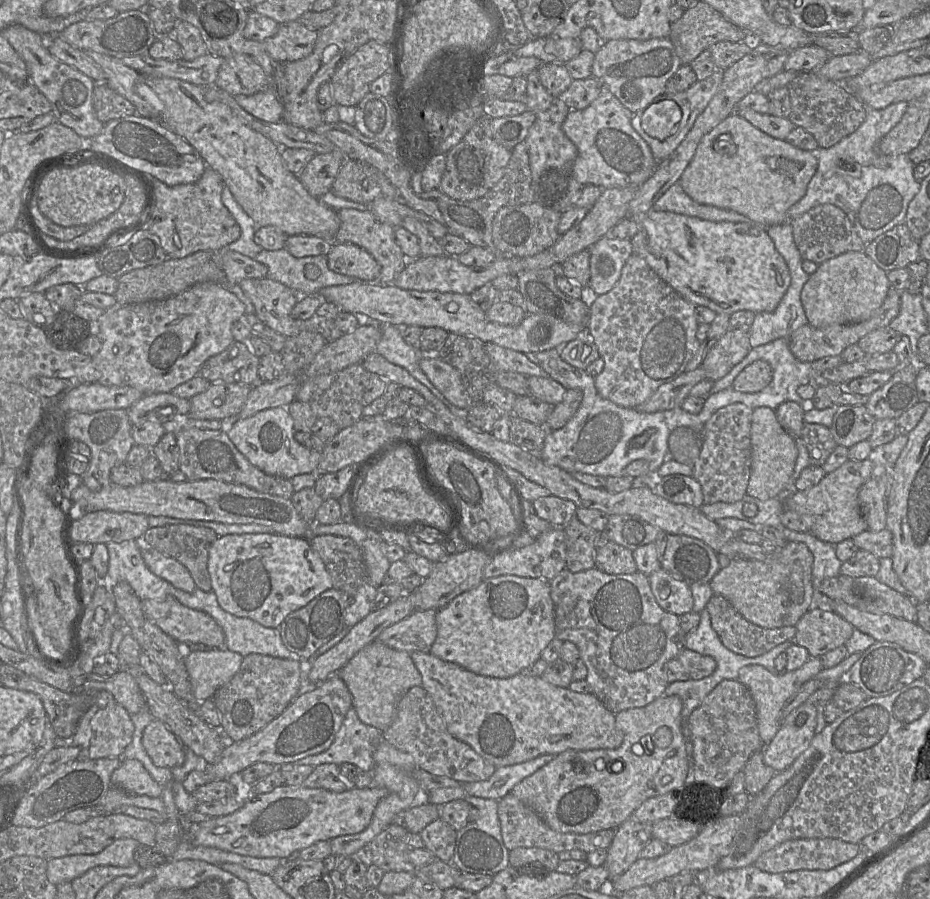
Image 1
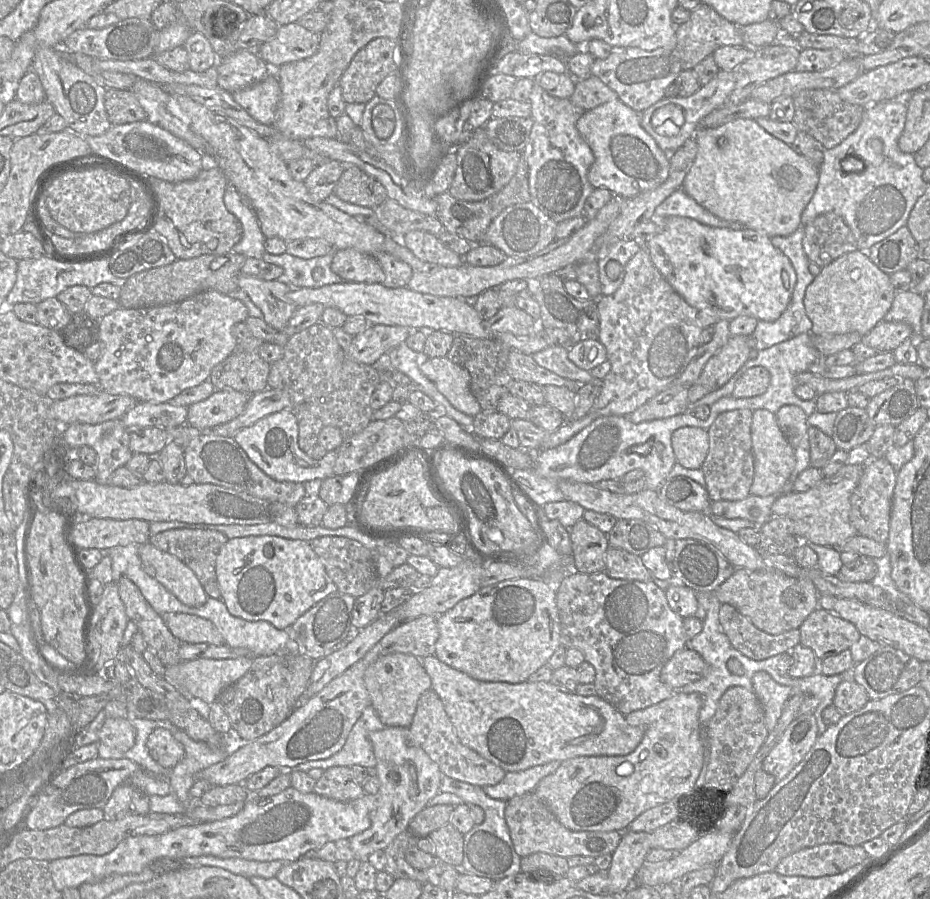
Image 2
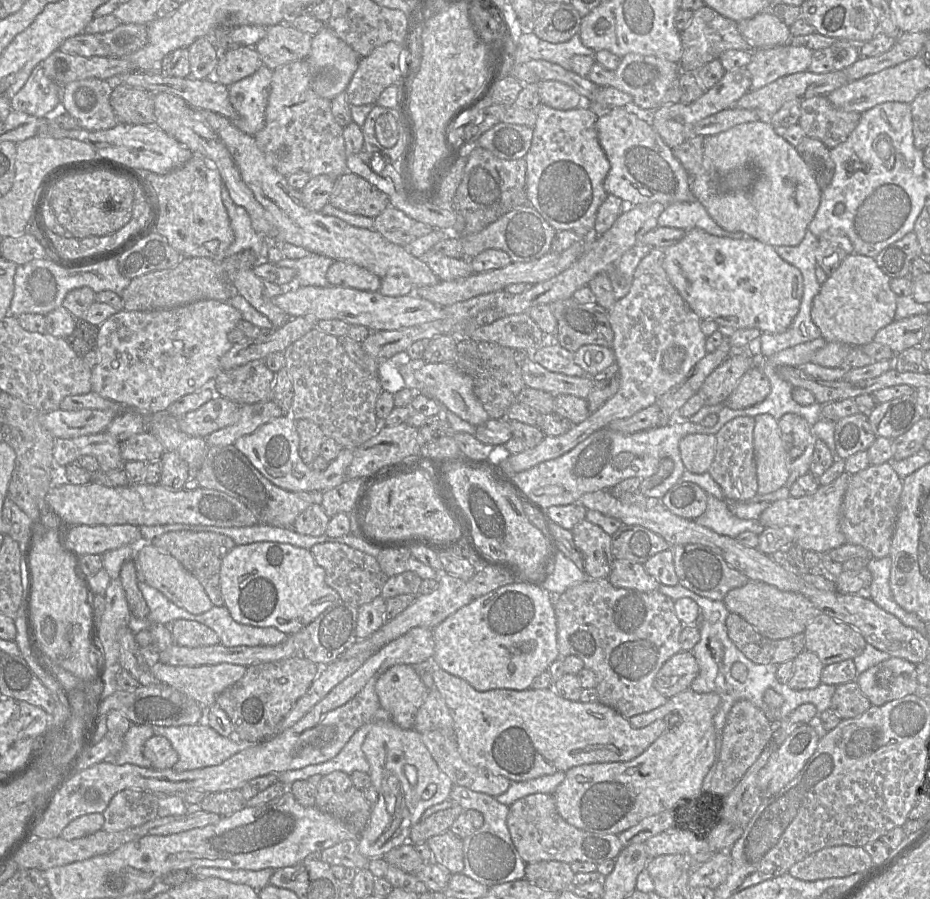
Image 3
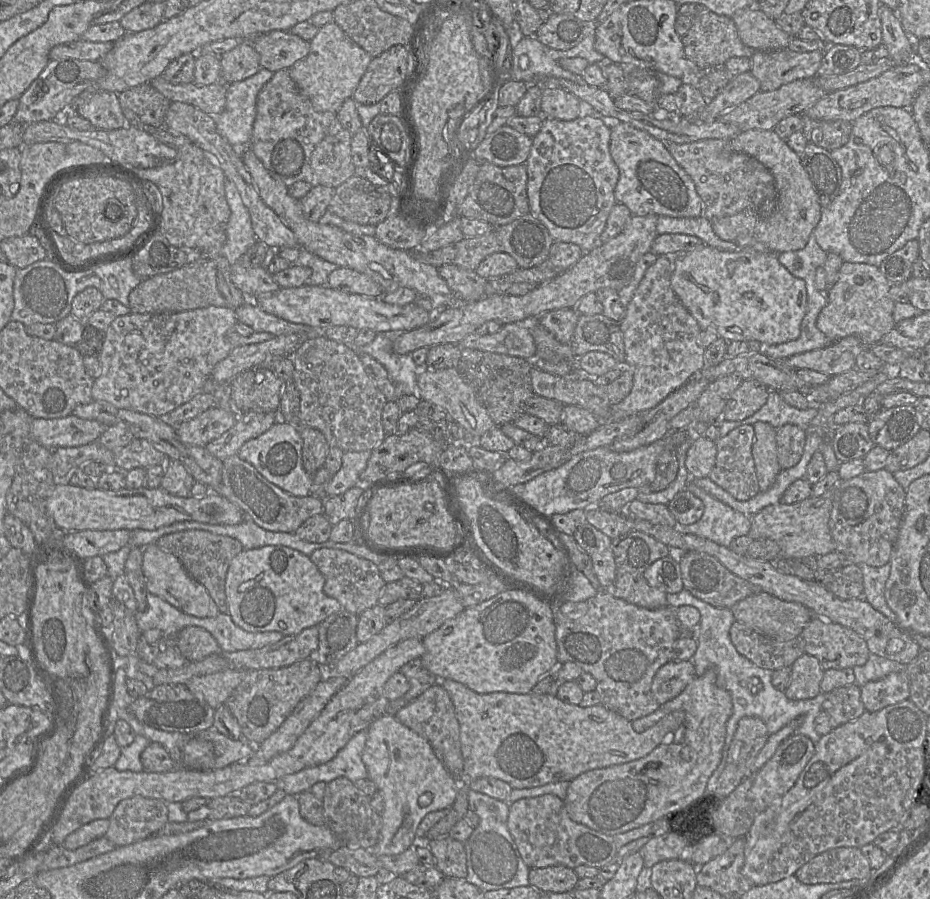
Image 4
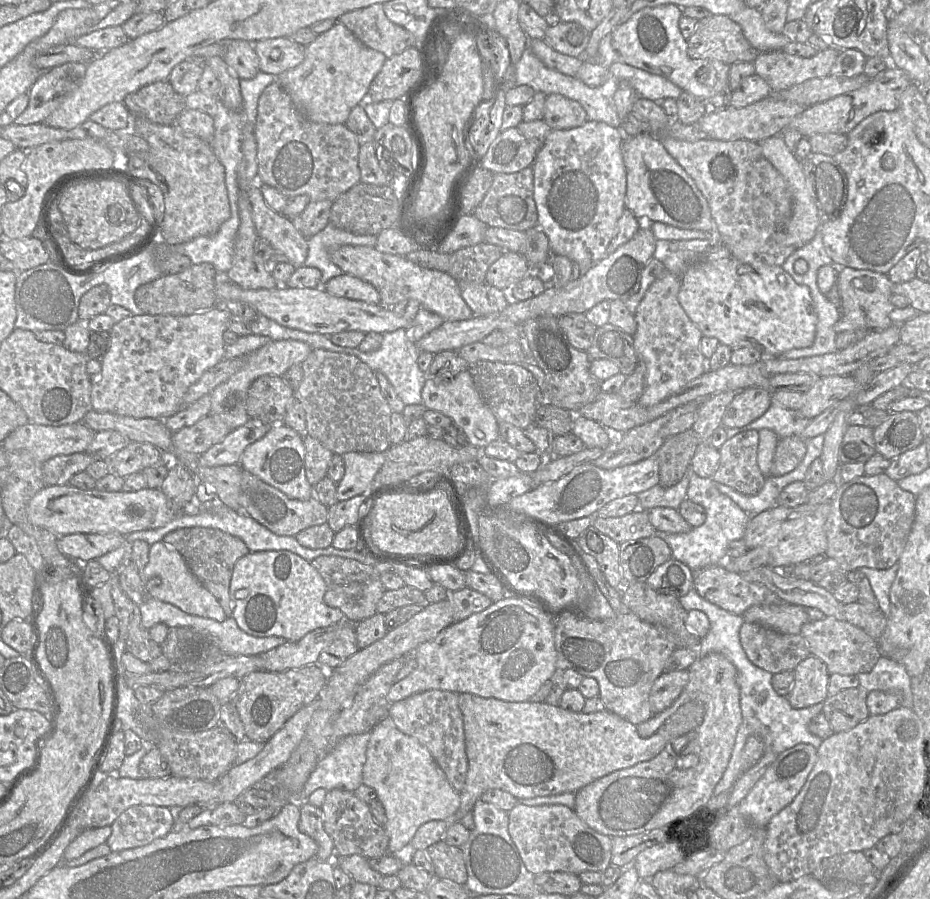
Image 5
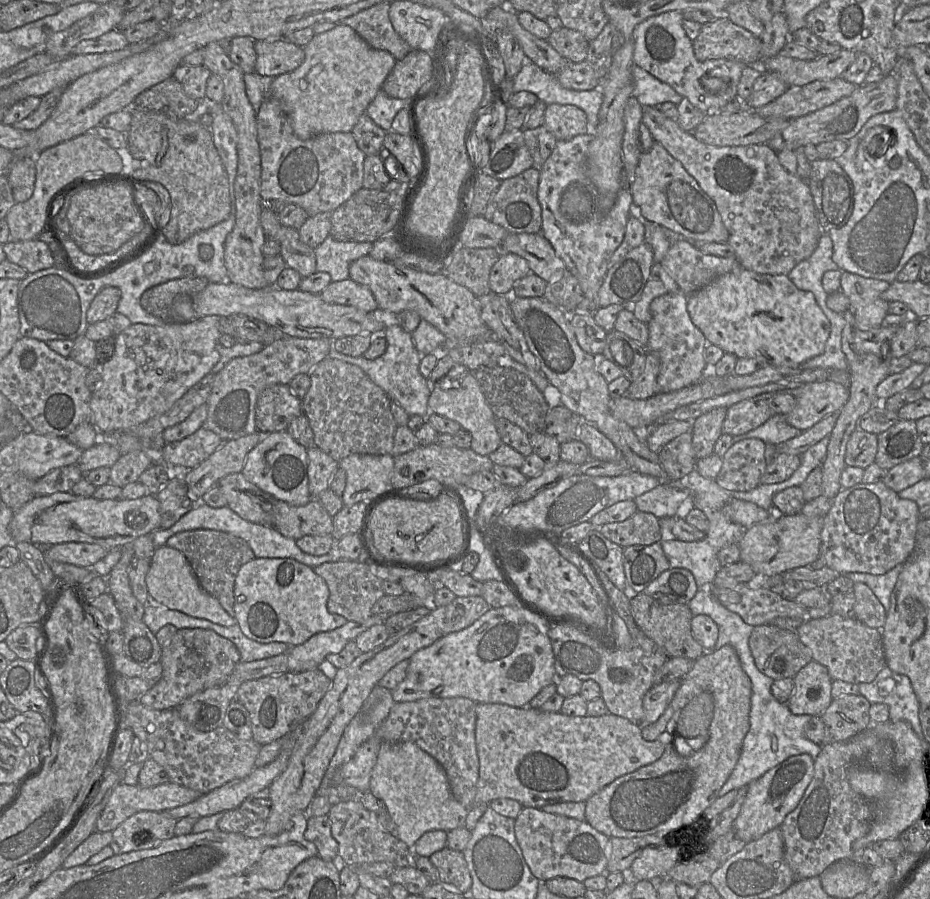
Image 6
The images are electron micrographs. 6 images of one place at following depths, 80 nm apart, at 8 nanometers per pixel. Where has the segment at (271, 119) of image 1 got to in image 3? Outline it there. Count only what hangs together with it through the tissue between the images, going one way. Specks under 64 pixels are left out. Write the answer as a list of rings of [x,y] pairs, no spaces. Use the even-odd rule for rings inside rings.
[[[262,65],[253,75],[228,86],[230,103],[238,113],[237,119],[230,122],[250,136],[264,127],[272,74]]]

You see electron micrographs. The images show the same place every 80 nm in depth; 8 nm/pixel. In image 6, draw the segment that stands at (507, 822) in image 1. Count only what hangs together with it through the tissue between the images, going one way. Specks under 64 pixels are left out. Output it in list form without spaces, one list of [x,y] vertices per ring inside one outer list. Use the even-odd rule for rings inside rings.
[[[523,807],[514,823],[515,837],[531,873],[541,882],[566,877],[583,882],[606,873],[610,838],[586,820]]]

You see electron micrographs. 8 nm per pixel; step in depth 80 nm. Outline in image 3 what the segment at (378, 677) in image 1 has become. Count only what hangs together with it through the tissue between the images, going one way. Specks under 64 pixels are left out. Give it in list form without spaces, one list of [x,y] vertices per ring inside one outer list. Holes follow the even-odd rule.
[[[397,664],[386,670],[378,678],[375,691],[380,706],[387,710],[391,715],[391,720],[403,729],[413,729],[416,713],[429,693],[429,689],[410,664]]]

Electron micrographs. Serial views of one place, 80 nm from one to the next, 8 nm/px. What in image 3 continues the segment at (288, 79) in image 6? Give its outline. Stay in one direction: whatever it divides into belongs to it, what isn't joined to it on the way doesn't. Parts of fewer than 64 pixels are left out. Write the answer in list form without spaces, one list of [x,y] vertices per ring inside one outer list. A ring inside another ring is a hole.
[[[327,25],[312,37],[307,61],[315,93],[332,100],[345,92],[357,70],[359,54],[340,39]]]

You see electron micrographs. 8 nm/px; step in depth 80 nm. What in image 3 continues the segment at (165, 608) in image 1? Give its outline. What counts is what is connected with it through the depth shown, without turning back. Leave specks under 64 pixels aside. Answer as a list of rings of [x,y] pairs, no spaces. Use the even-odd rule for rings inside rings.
[[[178,619],[170,625],[174,644],[200,647],[221,644],[219,636],[208,626],[193,620]]]

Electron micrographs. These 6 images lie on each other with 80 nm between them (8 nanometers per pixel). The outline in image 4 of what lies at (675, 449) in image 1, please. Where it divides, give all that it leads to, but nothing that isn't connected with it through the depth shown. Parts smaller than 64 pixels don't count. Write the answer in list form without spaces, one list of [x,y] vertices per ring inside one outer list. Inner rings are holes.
[[[692,436],[685,464],[692,478],[709,477],[717,456],[716,442],[705,436]]]

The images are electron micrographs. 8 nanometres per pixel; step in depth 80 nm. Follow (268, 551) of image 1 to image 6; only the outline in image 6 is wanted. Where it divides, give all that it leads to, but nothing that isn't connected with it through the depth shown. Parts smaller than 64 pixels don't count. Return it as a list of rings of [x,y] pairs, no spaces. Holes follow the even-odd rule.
[[[257,558],[238,571],[234,586],[235,618],[242,632],[260,643],[281,642],[297,646],[313,635],[339,628],[348,621],[327,608],[326,582],[308,567],[292,558]]]

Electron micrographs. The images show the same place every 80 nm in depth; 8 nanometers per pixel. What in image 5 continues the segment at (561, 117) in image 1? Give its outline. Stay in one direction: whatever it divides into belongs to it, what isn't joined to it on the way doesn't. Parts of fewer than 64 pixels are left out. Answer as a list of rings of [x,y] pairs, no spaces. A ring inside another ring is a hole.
[[[587,120],[582,126],[567,130],[552,129],[536,152],[531,166],[538,225],[548,237],[552,253],[575,261],[581,275],[607,257],[608,246],[617,235],[618,220],[626,208],[627,177],[621,150],[623,139],[621,129],[598,121]]]

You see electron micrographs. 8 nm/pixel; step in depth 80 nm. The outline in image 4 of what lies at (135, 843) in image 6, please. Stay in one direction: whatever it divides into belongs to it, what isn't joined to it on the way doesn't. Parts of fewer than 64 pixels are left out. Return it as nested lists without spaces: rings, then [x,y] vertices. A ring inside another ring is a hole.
[[[133,796],[117,804],[105,836],[116,847],[126,846],[160,833],[167,822],[165,801]]]

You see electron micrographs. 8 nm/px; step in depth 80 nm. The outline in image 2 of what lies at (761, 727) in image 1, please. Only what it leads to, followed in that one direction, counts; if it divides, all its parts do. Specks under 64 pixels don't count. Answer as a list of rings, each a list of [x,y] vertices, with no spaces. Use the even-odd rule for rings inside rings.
[[[758,671],[752,677],[753,691],[764,710],[766,728],[771,732],[782,715],[787,701],[793,695],[789,686],[777,683],[767,672]]]

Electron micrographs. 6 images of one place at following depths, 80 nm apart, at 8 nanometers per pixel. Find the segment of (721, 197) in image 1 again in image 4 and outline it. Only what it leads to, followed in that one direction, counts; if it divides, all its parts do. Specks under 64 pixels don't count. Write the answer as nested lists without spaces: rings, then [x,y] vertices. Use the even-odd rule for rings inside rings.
[[[746,130],[728,139],[733,151],[743,152],[757,159],[773,175],[777,201],[772,213],[758,217],[747,212],[709,220],[715,234],[724,241],[734,241],[739,235],[756,238],[775,252],[803,249],[821,218],[821,205],[813,184],[804,169],[799,154],[793,151],[774,130]]]

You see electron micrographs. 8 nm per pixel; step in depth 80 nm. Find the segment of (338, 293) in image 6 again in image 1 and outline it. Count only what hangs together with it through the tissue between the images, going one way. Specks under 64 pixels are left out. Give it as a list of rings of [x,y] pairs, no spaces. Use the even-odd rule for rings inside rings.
[[[334,243],[326,255],[329,268],[357,281],[375,282],[381,267],[375,258],[362,247],[353,243]]]

